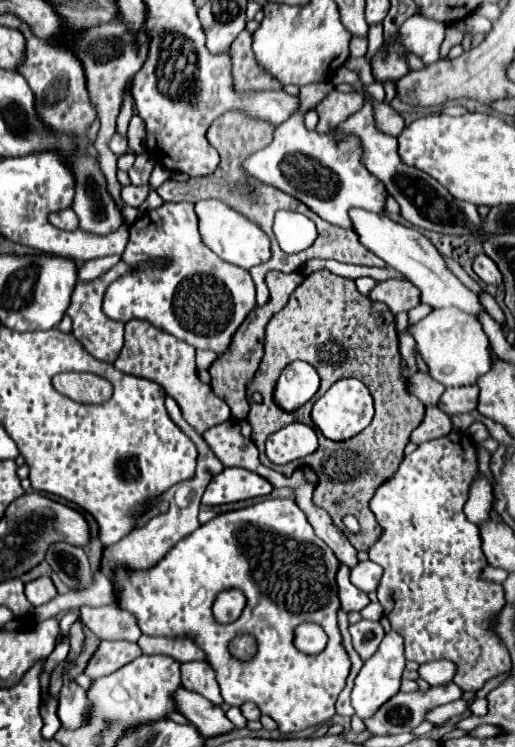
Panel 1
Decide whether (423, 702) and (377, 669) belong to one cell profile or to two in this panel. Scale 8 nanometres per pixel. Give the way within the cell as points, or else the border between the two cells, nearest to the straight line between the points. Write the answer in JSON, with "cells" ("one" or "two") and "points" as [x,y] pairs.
{"cells":"two","points":[[363,720],[372,717],[383,703],[386,703],[393,695],[400,692]]}

